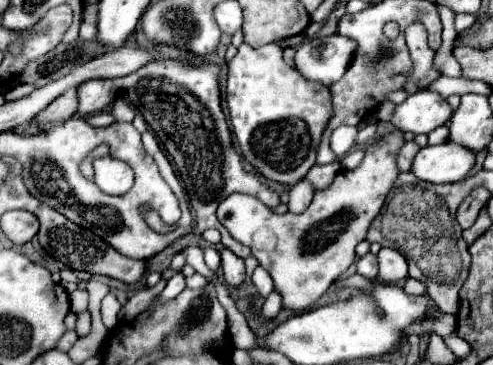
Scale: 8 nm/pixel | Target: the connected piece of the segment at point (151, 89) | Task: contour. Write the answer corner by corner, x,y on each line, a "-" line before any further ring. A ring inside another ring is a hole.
164,59
152,61
140,67
136,73
120,79
90,79
78,87
78,113
90,115
103,111
114,99
128,95
128,101
140,111
148,127
160,139
168,155
180,173
184,189
190,197
190,207
196,215
196,229
218,229
222,233
222,245
232,249
238,257
246,259
250,249
230,237
224,225
216,219
216,207
230,193
246,193
258,197
270,209
280,205
280,195
262,183
256,175
244,171
242,157
232,145
232,135
226,125
226,117
220,105
220,75
222,69
212,61
196,59
-
220,123
222,123
222,151
220,151

